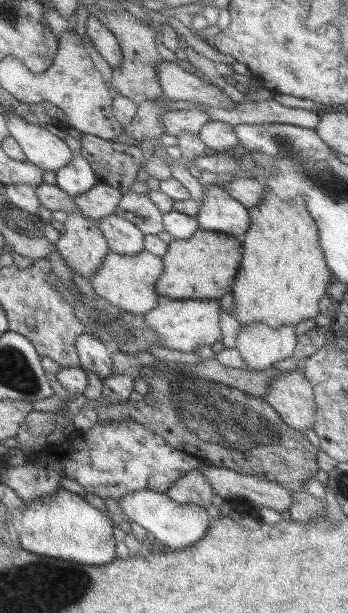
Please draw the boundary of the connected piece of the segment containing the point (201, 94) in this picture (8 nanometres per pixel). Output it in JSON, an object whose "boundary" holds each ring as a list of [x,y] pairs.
{"boundary":[[[163,60],[156,66],[163,96],[176,101],[192,102],[207,108],[233,108],[233,102],[218,86],[203,82],[201,77],[185,71],[177,63]]]}

